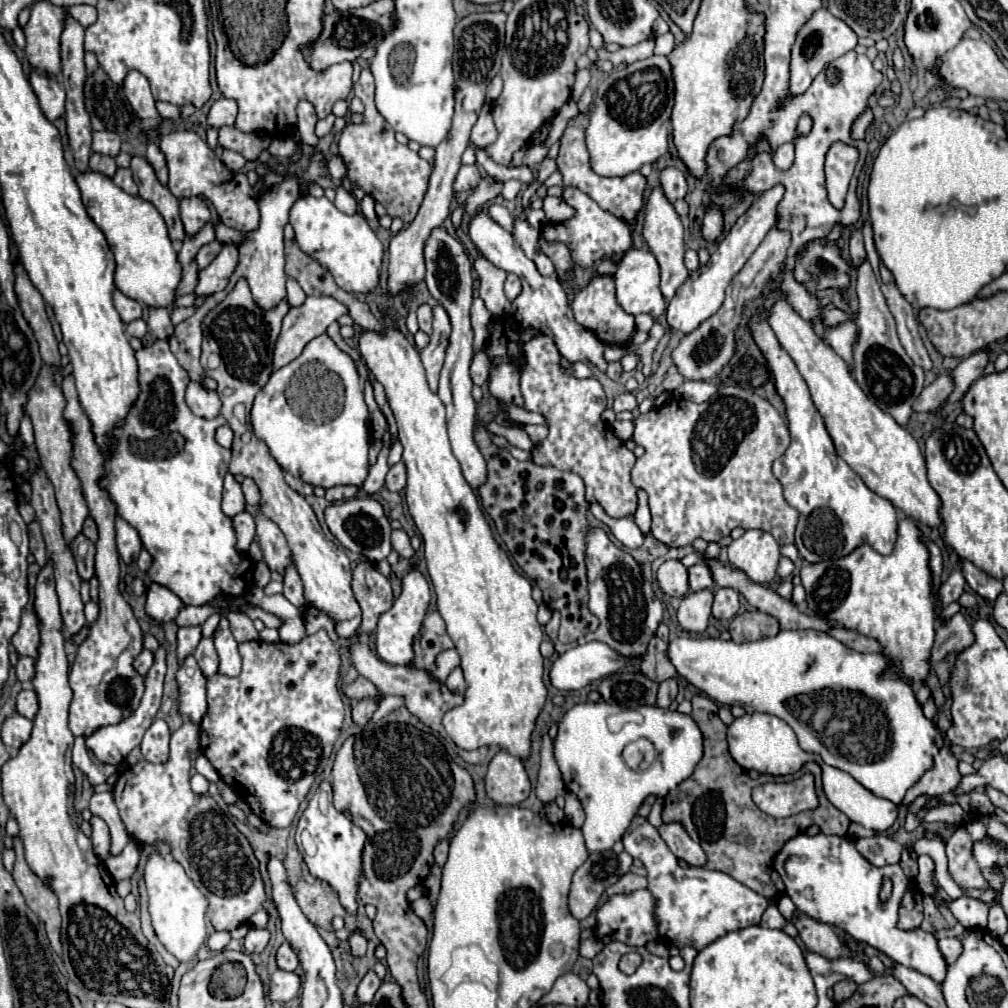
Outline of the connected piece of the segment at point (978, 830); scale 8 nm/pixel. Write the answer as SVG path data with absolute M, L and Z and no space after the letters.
M974 817L970 821L960 823L952 837L946 841L946 855L948 855L948 871L950 877L962 887L962 889L990 889L990 883L984 879L980 865L976 863L972 855L972 847L976 841L990 843L996 841L988 835L986 825L980 817Z

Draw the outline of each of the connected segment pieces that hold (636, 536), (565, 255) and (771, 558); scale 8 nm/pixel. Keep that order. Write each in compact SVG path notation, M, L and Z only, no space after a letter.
M592 503L590 505L590 511L594 513L596 519L600 519L602 523L606 523L612 531L612 535L622 543L626 545L628 549L636 549L644 543L644 533L638 529L638 525L634 523L634 517L620 517L620 519L614 519L610 517L602 507L600 503Z
M540 239L540 251L552 259L552 263L556 265L556 271L558 271L560 277L564 277L564 273L572 267L570 251L568 251L566 245L562 245L562 243L548 243L548 241Z
M748 529L740 539L730 543L728 559L732 567L744 571L752 583L768 585L776 577L780 545L770 533Z

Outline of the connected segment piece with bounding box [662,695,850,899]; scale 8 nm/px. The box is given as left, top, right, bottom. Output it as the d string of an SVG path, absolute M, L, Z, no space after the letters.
M704 695L692 697L692 719L698 723L704 735L704 757L696 765L692 777L666 795L662 819L666 823L680 821L690 833L690 837L700 843L700 847L706 853L704 869L716 869L728 873L730 877L744 883L752 891L772 899L778 895L778 891L772 883L770 871L772 861L776 853L782 849L782 845L788 839L796 837L798 833L806 831L810 825L818 825L820 831L826 835L846 835L850 819L842 811L834 809L834 805L826 799L820 785L822 783L820 767L816 763L806 763L802 773L812 773L814 777L818 777L816 779L820 799L818 809L804 811L786 819L770 817L762 813L758 807L754 811L754 801L750 793L758 785L758 781L750 779L748 773L730 757L726 743L726 725L718 717L718 705Z

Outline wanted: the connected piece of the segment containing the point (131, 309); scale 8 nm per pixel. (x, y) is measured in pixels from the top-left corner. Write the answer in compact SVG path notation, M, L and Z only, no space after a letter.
M114 291L114 307L120 313L120 317L122 317L124 323L130 323L130 321L142 317L140 303L134 301L134 299L130 299L130 297L126 297L126 295L122 295L120 291Z

